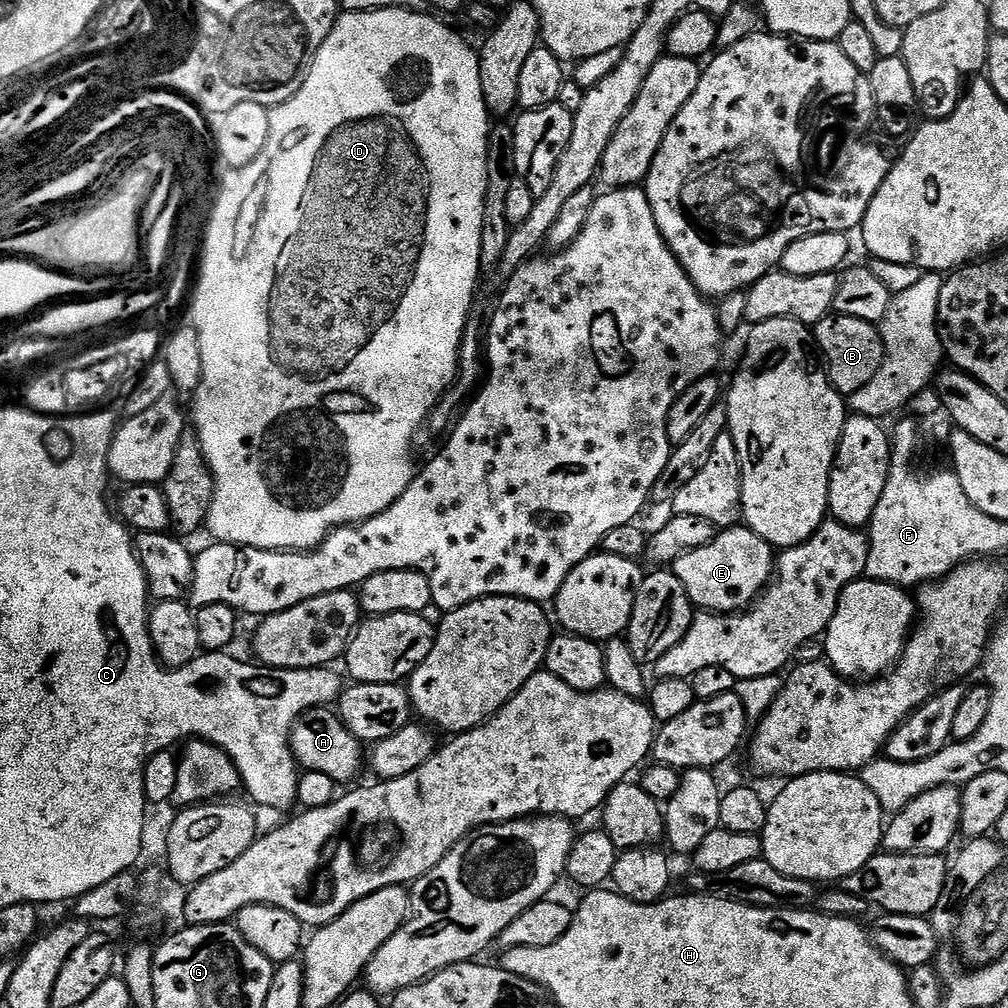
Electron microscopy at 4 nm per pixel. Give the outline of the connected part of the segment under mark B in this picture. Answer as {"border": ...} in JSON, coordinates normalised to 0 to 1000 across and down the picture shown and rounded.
{"border":[[[822,312],[808,323],[808,336],[815,350],[821,377],[838,395],[863,380],[875,363],[878,351],[873,326],[861,317]]]}

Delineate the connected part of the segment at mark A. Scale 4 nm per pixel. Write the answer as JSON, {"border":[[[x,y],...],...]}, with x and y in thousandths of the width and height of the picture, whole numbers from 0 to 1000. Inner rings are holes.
{"border":[[[318,700],[302,706],[290,721],[290,747],[295,759],[302,766],[314,766],[331,772],[334,779],[341,780],[362,761],[363,746],[358,735],[347,728],[344,720],[337,715],[336,709],[328,701]]]}

